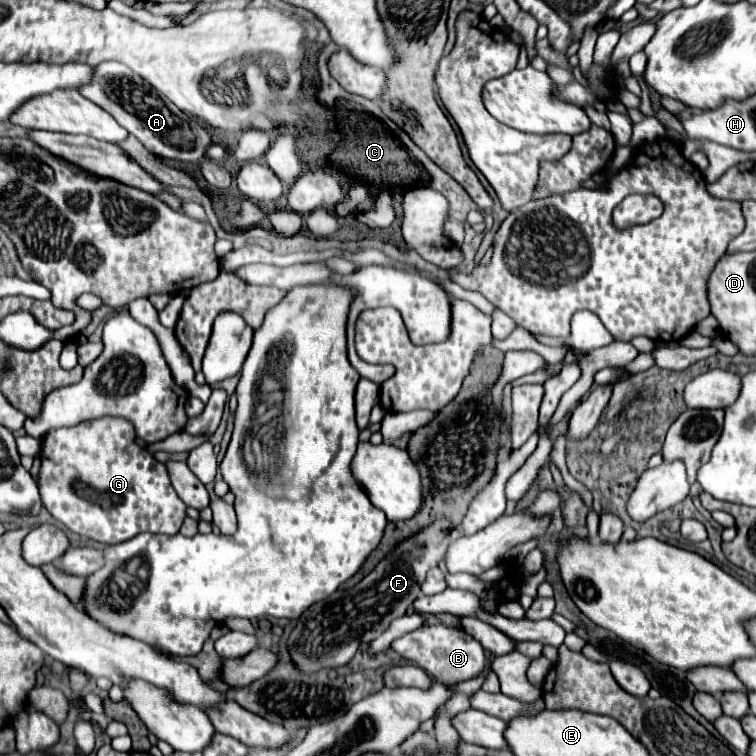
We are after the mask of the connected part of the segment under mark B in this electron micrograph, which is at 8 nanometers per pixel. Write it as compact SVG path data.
M443 623L423 625L415 631L405 633L403 637L397 637L393 641L393 649L401 653L403 657L411 659L421 669L425 669L433 679L437 679L439 683L447 683L447 685L479 675L481 667L485 665L485 651L481 643L475 637L471 637L467 631L457 629L457 627L447 627Z

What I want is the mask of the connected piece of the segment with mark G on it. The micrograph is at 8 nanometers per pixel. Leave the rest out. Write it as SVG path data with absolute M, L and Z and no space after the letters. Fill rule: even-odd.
M99 417L93 421L83 421L75 427L49 431L41 443L41 467L37 475L37 485L45 509L59 523L81 537L105 545L133 539L135 535L145 531L175 535L179 533L187 509L187 505L171 487L167 467L159 463L149 451L137 445L133 423L123 417Z

